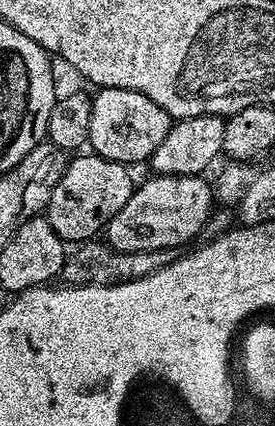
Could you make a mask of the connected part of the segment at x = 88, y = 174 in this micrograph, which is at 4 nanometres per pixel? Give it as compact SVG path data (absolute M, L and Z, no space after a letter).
M88 155L77 157L65 166L65 174L55 183L55 191L51 191L51 199L47 206L47 216L51 227L61 240L66 243L89 243L96 233L100 234L109 220L131 199L135 188L135 180L128 173L126 166L120 161L112 161L106 157Z

